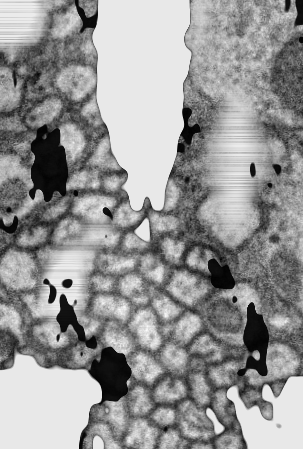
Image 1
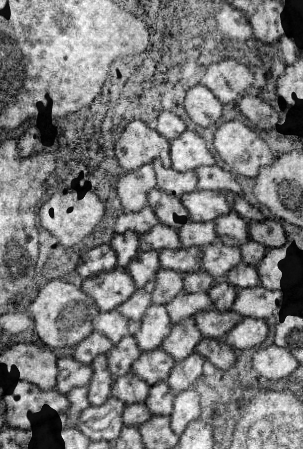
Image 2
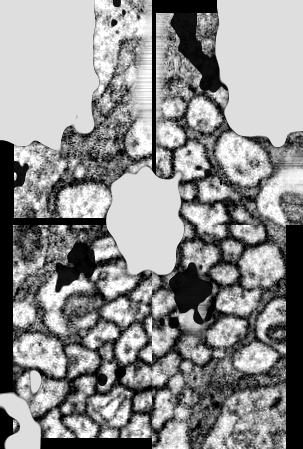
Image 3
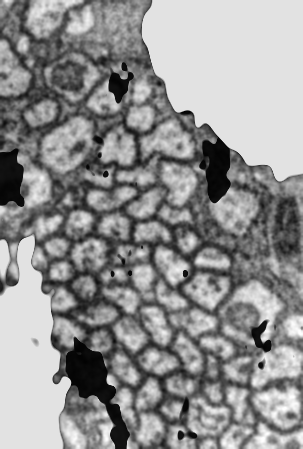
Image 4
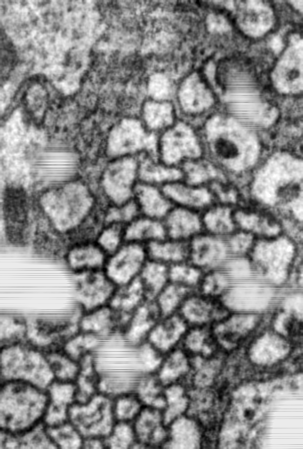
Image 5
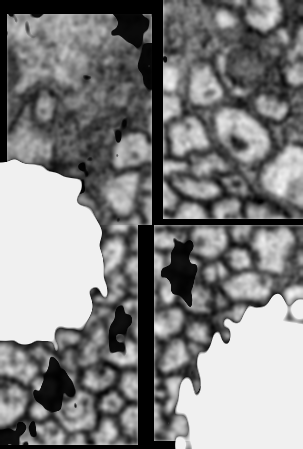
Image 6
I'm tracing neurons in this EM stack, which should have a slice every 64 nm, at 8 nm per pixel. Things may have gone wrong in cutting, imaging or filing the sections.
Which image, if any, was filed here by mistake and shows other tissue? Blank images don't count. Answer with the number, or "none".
none

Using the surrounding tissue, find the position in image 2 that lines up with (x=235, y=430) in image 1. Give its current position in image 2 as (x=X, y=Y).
(x=67, y=430)

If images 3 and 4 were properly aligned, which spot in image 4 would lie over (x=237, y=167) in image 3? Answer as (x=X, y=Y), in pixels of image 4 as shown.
(x=69, y=154)

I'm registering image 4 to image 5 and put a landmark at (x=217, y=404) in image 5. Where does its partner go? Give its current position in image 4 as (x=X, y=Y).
(x=85, y=404)

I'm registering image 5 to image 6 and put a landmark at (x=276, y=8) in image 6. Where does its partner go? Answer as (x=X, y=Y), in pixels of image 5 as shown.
(x=265, y=14)

